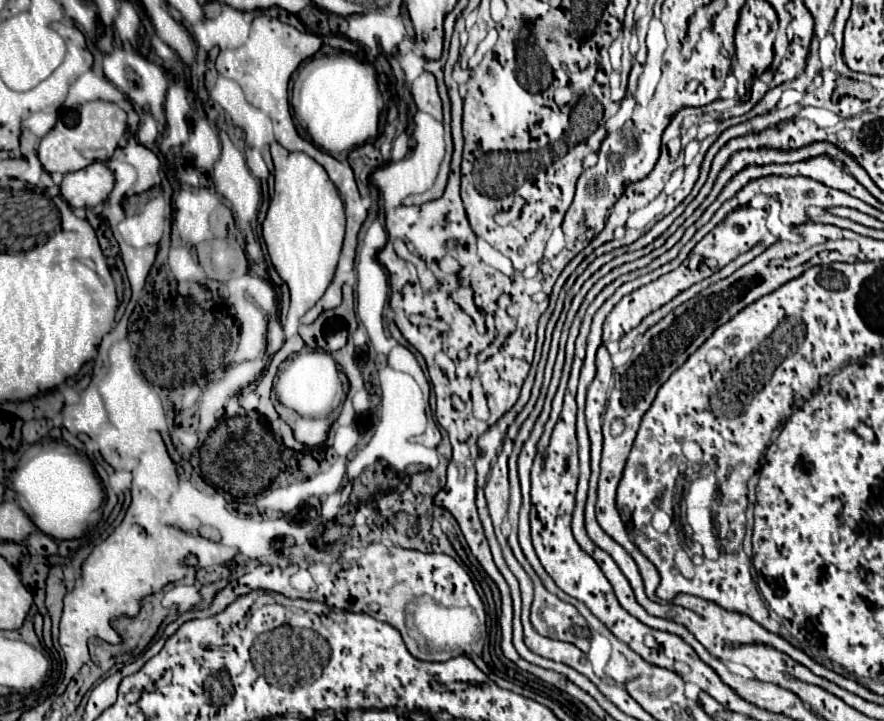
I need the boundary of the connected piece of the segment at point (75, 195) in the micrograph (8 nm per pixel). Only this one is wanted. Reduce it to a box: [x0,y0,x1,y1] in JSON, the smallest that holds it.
[60,162,114,208]

